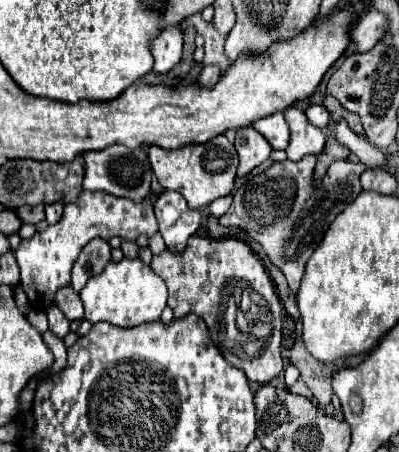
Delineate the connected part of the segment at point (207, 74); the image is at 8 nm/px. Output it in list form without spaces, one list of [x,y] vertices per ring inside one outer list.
[[[205,66],[197,78],[197,84],[201,88],[213,88],[215,82],[221,78],[221,72],[219,72],[219,66]]]

